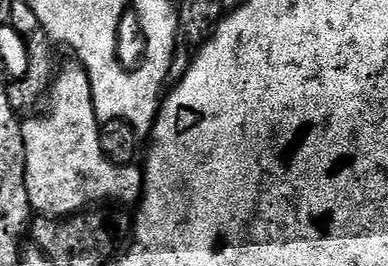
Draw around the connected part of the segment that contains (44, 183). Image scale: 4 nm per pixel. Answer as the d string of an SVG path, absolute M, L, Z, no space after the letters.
M79 61L71 62L61 71L59 68L55 72L46 99L48 115L41 119L25 118L20 125L24 191L28 194L28 203L44 215L56 215L52 217L67 217L83 212L91 208L88 207L91 203L100 203L103 199L121 199L124 203L135 204L144 186L144 172L139 166L111 163L102 153L101 120L98 118L98 108L92 104L92 82L88 76L88 67Z

